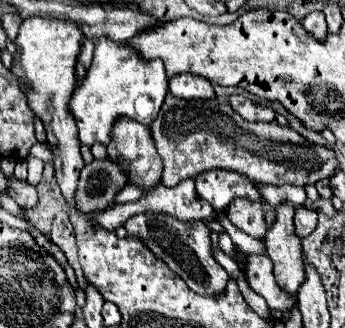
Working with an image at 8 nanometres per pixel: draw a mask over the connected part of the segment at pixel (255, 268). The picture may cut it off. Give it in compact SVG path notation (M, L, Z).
M248 256L246 258L246 278L250 288L260 294L270 308L286 312L296 306L296 294L284 292L274 278L274 264L268 256Z

